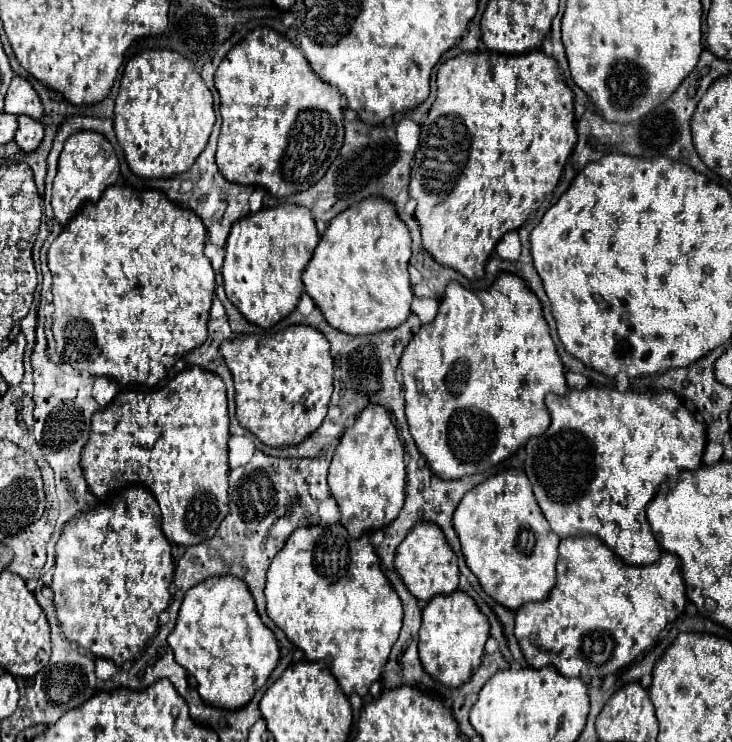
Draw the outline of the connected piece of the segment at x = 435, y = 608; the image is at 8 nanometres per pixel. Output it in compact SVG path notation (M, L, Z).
M464 591L434 597L422 611L418 655L424 671L446 687L464 685L480 667L484 645L490 637L488 619L482 615L478 605Z

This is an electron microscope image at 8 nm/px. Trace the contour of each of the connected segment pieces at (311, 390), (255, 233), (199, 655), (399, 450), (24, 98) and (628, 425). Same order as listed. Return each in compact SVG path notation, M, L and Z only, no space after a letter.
M292 325L276 335L234 337L220 345L220 355L234 379L236 417L244 429L258 437L258 441L270 447L298 445L322 425L332 395L332 357L330 345L320 331L308 325Z
M276 205L236 221L228 235L222 263L224 289L232 305L258 327L268 329L276 325L296 309L300 293L304 291L302 271L318 241L316 223L308 209L300 205Z
M212 577L192 587L182 601L176 627L168 637L168 645L174 651L176 663L182 665L188 671L188 675L196 679L202 701L206 705L230 711L236 711L250 703L254 693L268 681L280 659L274 633L262 623L262 619L256 613L254 599L248 593L248 587L236 577Z
M368 405L354 425L344 431L330 463L328 485L340 509L340 523L348 529L350 537L384 529L396 519L396 513L404 507L404 445L384 407Z
M14 77L8 87L6 99L4 99L4 111L12 113L12 115L28 115L32 119L40 119L42 101L26 79Z
M588 385L580 391L572 389L564 397L550 393L546 397L546 407L550 411L552 425L544 435L526 443L524 469L552 531L560 539L576 535L600 537L630 565L650 565L658 561L662 549L652 537L644 509L664 481L670 481L680 471L692 471L702 465L706 447L704 423L698 421L672 391L620 393L610 387Z

